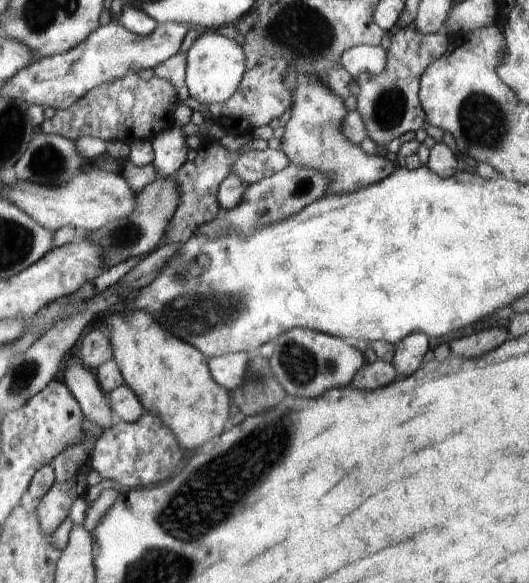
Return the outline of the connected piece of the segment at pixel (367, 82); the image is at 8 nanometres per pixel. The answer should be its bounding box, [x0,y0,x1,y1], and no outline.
[355,25,449,148]

